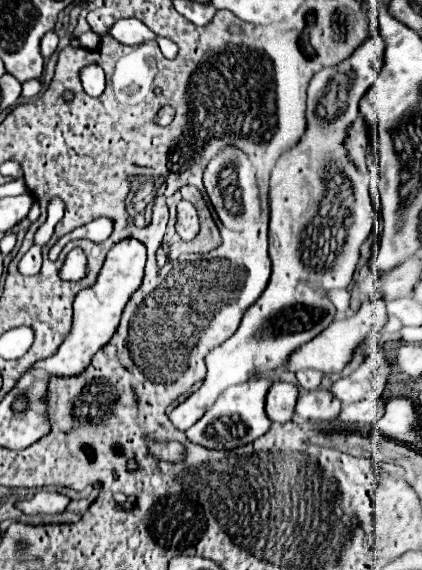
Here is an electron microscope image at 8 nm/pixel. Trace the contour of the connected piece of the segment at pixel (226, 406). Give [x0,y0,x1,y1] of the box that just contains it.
[186,378,272,450]

